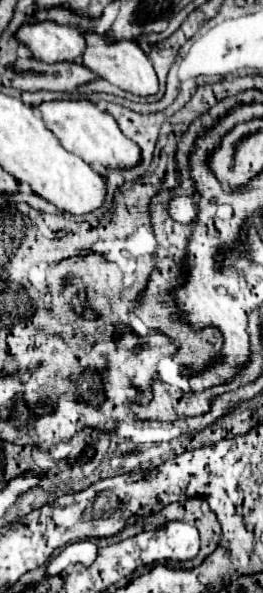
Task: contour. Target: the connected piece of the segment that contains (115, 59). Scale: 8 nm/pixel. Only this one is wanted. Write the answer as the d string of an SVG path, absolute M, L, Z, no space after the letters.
M85 31L83 37L87 43L87 47L83 51L83 65L87 69L97 73L101 79L107 79L109 83L121 87L123 91L143 95L143 97L157 93L159 85L157 85L157 75L153 71L153 65L147 59L147 55L143 53L143 49L137 47L135 41L119 39L117 43L109 43L109 39L105 35L93 33L93 31Z

